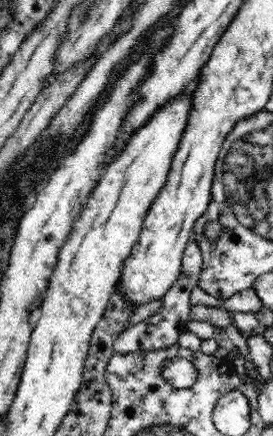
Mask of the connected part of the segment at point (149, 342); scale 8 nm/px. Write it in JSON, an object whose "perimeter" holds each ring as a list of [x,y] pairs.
{"perimeter":[[[190,240],[188,246],[184,250],[184,255],[181,262],[181,275],[178,276],[178,280],[167,290],[163,297],[162,309],[154,316],[150,316],[147,320],[134,324],[115,337],[113,342],[113,350],[120,353],[126,353],[128,351],[155,351],[158,349],[165,349],[178,343],[179,334],[185,329],[186,322],[189,319],[189,313],[191,311],[190,294],[192,290],[199,286],[199,274],[202,270],[202,254],[199,245]]]}

